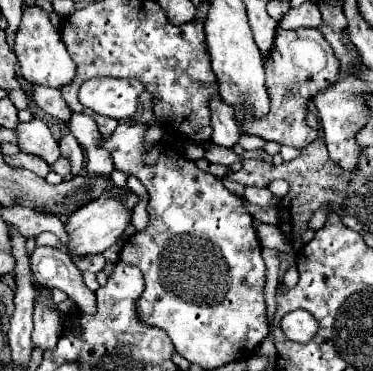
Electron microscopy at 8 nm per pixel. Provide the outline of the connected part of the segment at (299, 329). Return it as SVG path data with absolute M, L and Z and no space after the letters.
M297 310L297 324L295 324L295 332L291 332L291 340L309 342L309 338L313 338L315 334L317 334L315 318L305 310Z

